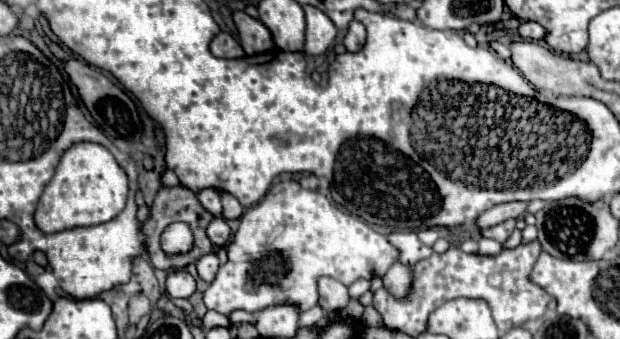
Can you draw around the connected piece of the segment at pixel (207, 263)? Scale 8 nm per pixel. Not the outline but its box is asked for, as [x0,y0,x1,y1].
[196,255,218,283]

